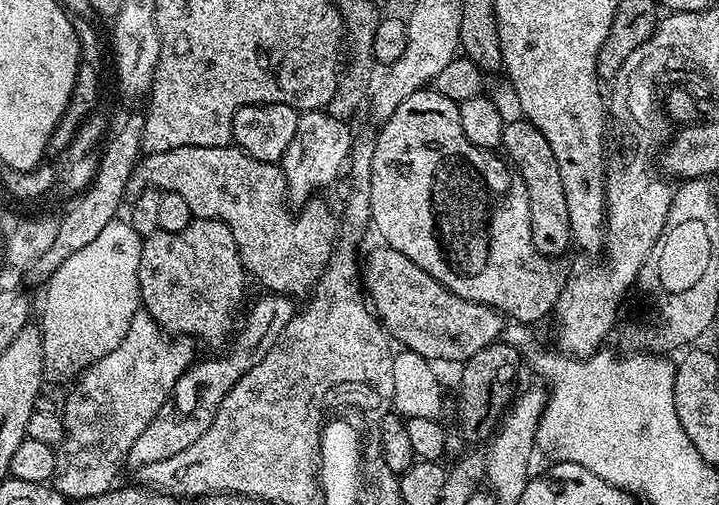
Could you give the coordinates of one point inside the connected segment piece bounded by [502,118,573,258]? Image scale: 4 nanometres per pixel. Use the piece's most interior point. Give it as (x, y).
(525, 147)

